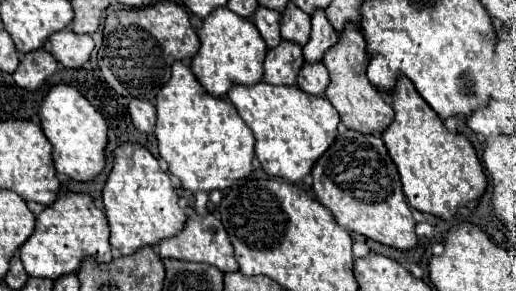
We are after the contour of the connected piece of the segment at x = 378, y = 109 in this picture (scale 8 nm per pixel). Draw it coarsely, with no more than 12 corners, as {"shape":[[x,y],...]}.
{"shape":[[345,23],[325,51],[325,97],[341,123],[381,133],[393,109],[365,75],[365,39]]}

